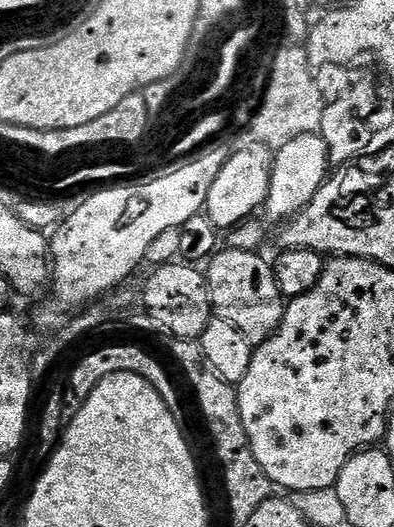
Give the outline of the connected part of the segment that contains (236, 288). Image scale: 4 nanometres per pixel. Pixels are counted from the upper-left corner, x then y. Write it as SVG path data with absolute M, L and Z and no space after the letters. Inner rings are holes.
M225 247L209 258L204 270L214 314L231 323L231 327L239 327L255 347L277 330L287 304L279 291L279 283L275 283L272 264L268 260L265 262L259 254L252 249Z

